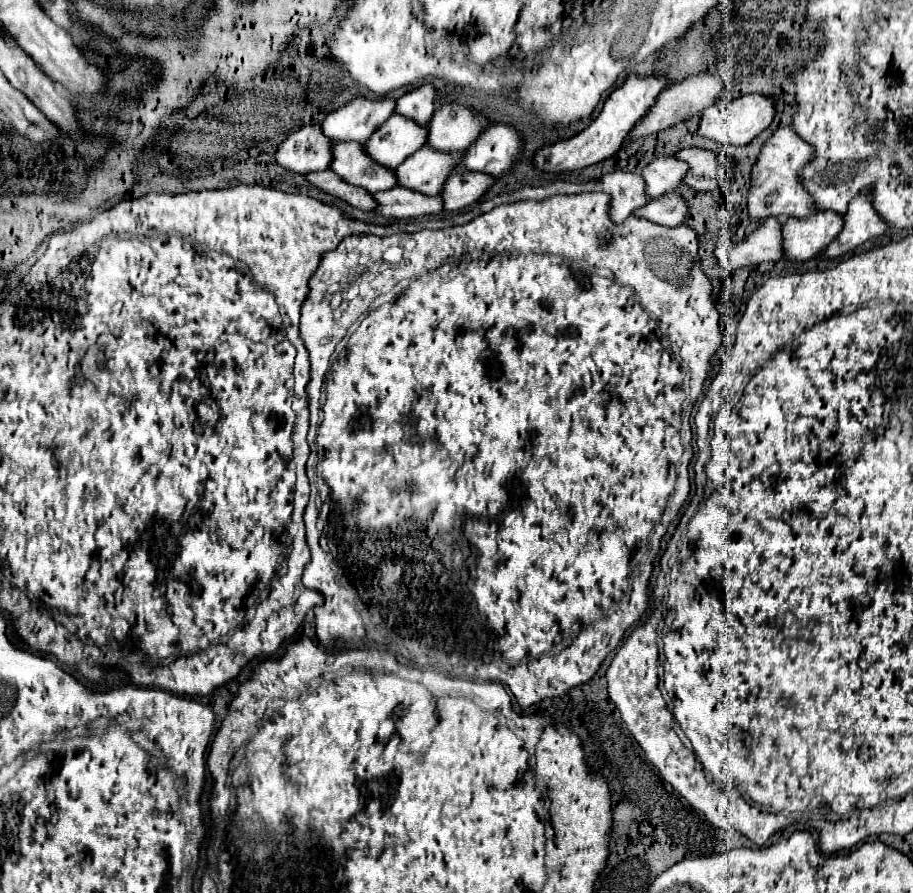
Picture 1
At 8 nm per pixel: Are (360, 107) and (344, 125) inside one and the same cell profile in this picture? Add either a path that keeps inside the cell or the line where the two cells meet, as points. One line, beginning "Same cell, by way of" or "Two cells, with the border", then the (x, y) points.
Same cell, by way of (349, 115)

